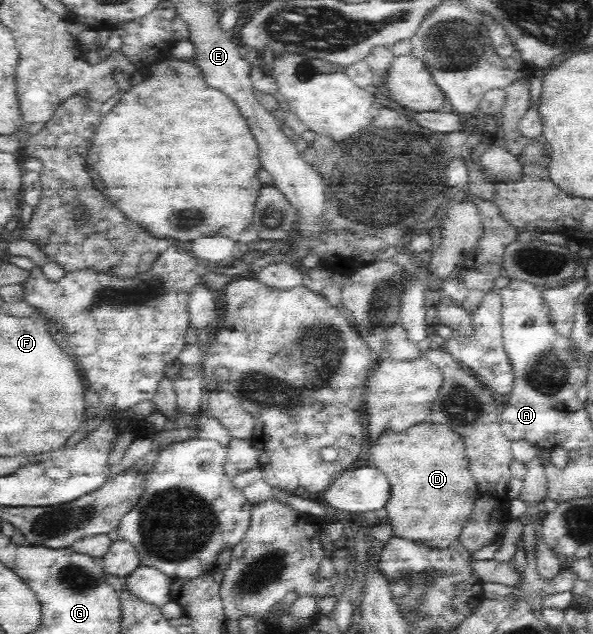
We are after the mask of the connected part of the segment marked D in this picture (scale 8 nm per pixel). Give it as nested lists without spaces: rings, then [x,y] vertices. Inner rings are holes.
[[[429,418],[421,424],[408,428],[405,432],[383,432],[372,446],[371,466],[380,470],[386,477],[391,488],[391,498],[385,504],[389,524],[393,535],[423,544],[434,550],[450,548],[459,539],[463,526],[474,507],[477,485],[467,467],[467,455],[463,447],[463,439],[449,425],[435,424]]]

